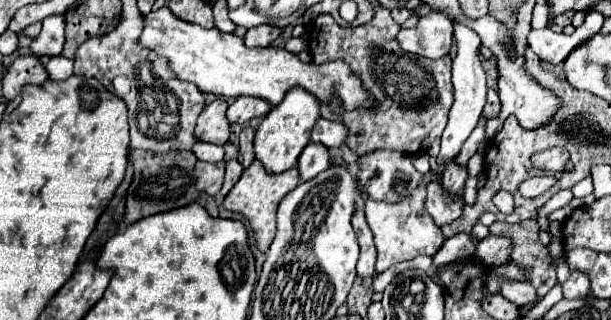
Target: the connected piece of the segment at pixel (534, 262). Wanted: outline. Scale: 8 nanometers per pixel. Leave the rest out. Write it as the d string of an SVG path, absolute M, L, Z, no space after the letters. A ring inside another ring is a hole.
M524 220L518 224L494 222L490 234L508 236L514 240L514 252L510 260L530 270L530 284L542 298L556 284L556 260L548 254L548 248L540 242L540 228L536 220Z

